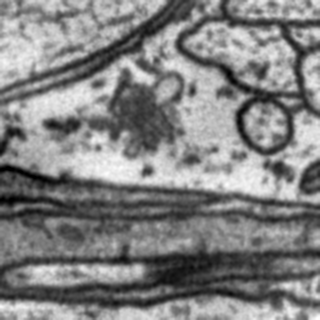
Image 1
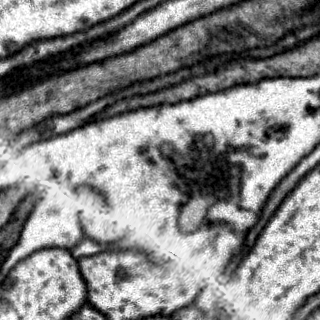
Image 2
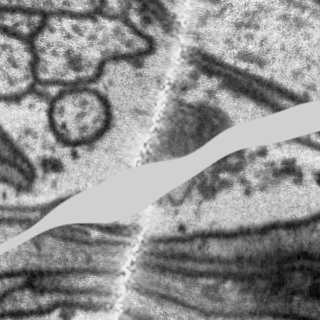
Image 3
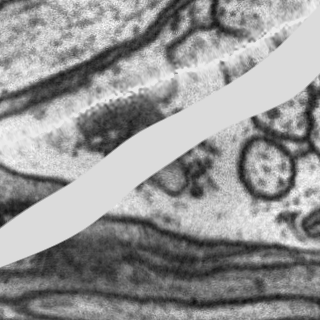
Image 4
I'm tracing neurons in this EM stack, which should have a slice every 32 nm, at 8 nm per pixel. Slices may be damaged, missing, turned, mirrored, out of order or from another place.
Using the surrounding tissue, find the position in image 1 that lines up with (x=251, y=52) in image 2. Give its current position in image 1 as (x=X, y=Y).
(x=55, y=212)

